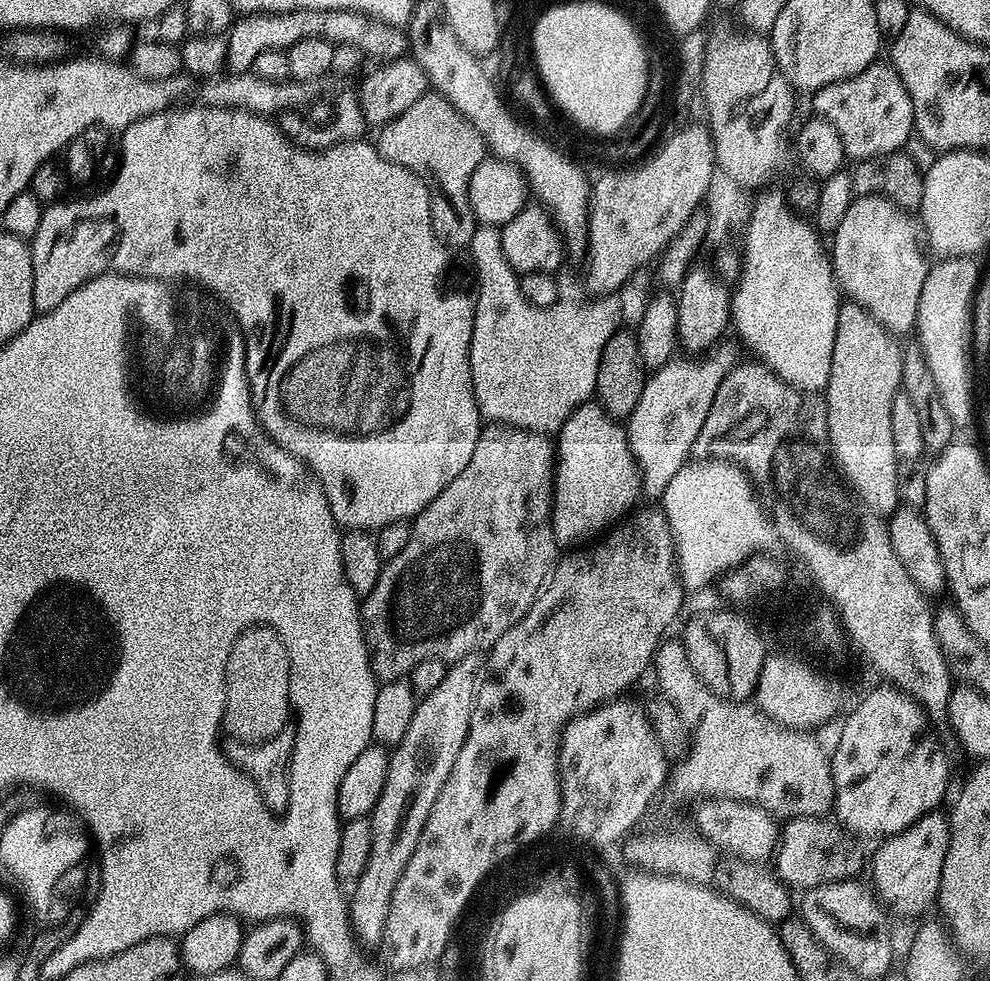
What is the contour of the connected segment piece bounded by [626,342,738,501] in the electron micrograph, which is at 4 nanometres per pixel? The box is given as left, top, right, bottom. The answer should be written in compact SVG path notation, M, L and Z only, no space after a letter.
M728 342L721 343L719 346L713 347L707 354L701 355L699 358L684 358L688 360L680 360L681 358L673 358L668 361L667 364L661 366L661 368L655 369L651 373L650 378L645 379L644 389L642 390L642 398L638 398L638 406L634 406L631 416L626 420L626 431L628 437L629 450L632 451L636 464L640 469L640 483L642 485L643 495L649 496L650 499L659 501L663 497L666 486L670 486L670 478L674 478L674 474L678 474L678 470L682 470L682 466L689 463L690 457L688 456L692 452L692 447L698 444L700 440L700 431L702 426L706 422L706 414L710 414L710 406L714 402L714 394L718 390L718 386L722 382L722 378L730 369L735 368L738 363L738 357L734 349L728 345Z

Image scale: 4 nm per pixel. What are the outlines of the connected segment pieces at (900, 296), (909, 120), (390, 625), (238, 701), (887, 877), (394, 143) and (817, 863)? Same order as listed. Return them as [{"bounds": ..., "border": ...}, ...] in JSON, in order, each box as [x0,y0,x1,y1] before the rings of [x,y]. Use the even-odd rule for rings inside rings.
[{"bounds":[831,196,930,338],"border":[[[856,196],[846,214],[842,214],[842,222],[838,222],[831,240],[832,271],[836,274],[836,283],[841,293],[851,303],[867,310],[893,336],[900,338],[903,337],[903,332],[911,333],[916,326],[918,298],[922,298],[922,282],[926,282],[930,267],[930,260],[924,257],[926,244],[922,239],[922,228],[917,217],[881,196]]]},{"bounds":[810,62,914,162],"border":[[[877,62],[862,70],[862,74],[854,74],[854,78],[830,82],[830,86],[822,86],[811,93],[810,100],[811,111],[838,130],[849,161],[859,162],[899,152],[914,135],[914,106],[902,78],[891,63]]]},{"bounds":[360,426,558,682],"border":[[[484,426],[481,427],[478,446],[474,446],[474,455],[470,462],[462,469],[462,474],[430,502],[430,506],[423,508],[411,521],[412,533],[410,542],[406,542],[402,554],[393,560],[387,561],[380,569],[380,577],[370,595],[363,597],[360,618],[364,626],[364,641],[368,647],[368,661],[377,681],[387,682],[407,677],[409,672],[426,658],[438,658],[445,662],[455,662],[464,656],[487,653],[532,608],[537,596],[540,595],[550,573],[557,563],[558,545],[555,534],[552,532],[553,508],[553,481],[554,481],[554,444],[543,432],[529,432],[526,428],[511,426]]]},{"bounds":[228,632,287,738],"border":[[[256,632],[246,636],[232,656],[230,666],[230,694],[228,694],[228,718],[232,732],[242,738],[269,736],[280,727],[284,719],[287,673],[284,654],[271,633]]]},{"bounds":[870,810,948,917],"border":[[[940,810],[919,816],[910,827],[887,837],[870,856],[872,884],[875,895],[893,917],[923,917],[928,907],[937,903],[942,882],[942,866],[948,849],[948,816]],[[876,887],[876,888],[875,888]],[[892,912],[893,913],[892,913]]]},{"bounds":[375,94,486,250],"border":[[[429,94],[418,98],[410,110],[398,114],[379,132],[375,148],[390,162],[422,178],[430,194],[436,237],[453,250],[467,249],[478,227],[474,210],[470,210],[470,174],[486,158],[486,145],[478,130],[446,97]]]},{"bounds":[774,816,866,890],"border":[[[794,816],[783,825],[774,853],[774,871],[789,889],[807,890],[839,880],[855,880],[863,868],[865,871],[866,852],[864,856],[861,841],[847,828],[829,820],[818,816]]]}]

